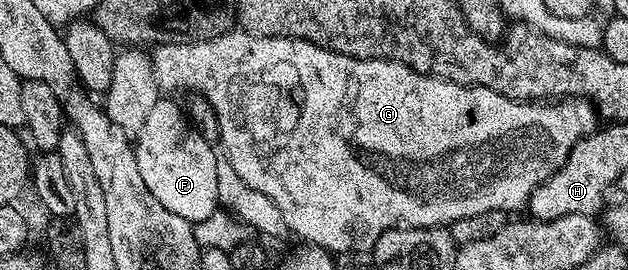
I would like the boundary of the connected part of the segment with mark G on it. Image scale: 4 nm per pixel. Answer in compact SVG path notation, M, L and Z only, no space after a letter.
M232 30L221 34L217 38L196 40L194 44L160 44L150 53L150 58L157 82L164 93L175 94L171 92L192 91L191 93L199 93L210 102L217 114L217 122L219 123L218 143L227 151L229 162L233 162L233 170L237 170L237 175L244 182L249 182L249 186L253 186L253 190L261 190L261 194L265 194L265 198L269 198L269 202L273 202L273 206L277 206L277 210L281 210L281 218L285 218L288 233L294 234L296 232L301 238L300 241L316 244L319 248L326 248L332 254L340 254L339 252L370 253L377 242L377 238L381 238L381 234L389 231L390 228L437 228L440 226L449 226L457 218L469 218L469 214L485 214L485 210L501 210L508 214L514 213L514 208L519 208L522 204L524 207L530 201L533 190L538 184L545 182L567 161L569 154L573 150L573 146L577 146L579 140L584 140L585 137L590 136L597 128L597 123L595 124L597 109L594 103L586 98L559 98L554 102L510 100L501 94L497 94L497 90L489 90L476 84L458 84L452 80L442 80L436 76L426 76L396 60L358 60L352 56L331 52L327 48L311 44L308 40L296 40L293 36L258 36L252 32Z

